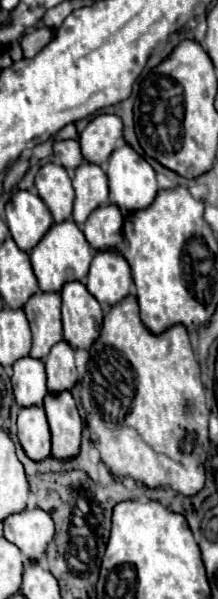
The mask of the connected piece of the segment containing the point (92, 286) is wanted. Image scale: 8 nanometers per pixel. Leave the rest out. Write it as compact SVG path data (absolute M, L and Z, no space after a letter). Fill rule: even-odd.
M96 253L86 277L86 287L104 307L114 307L128 297L132 289L132 271L122 253Z

